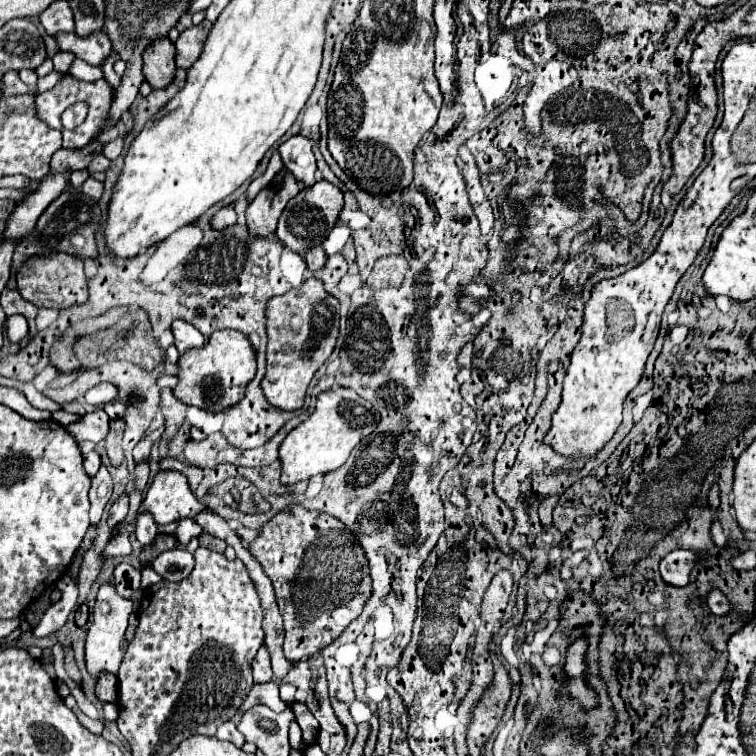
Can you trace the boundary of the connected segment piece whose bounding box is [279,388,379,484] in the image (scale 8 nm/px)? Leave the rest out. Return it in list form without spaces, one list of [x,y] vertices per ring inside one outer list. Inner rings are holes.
[[[339,388],[329,390],[317,396],[317,408],[315,412],[299,424],[287,438],[283,440],[279,448],[279,458],[283,462],[281,472],[281,484],[295,484],[299,480],[309,480],[317,474],[327,474],[331,470],[337,470],[345,464],[351,450],[367,436],[371,434],[371,426],[379,422],[377,410],[371,406],[371,402],[363,400],[357,392]]]

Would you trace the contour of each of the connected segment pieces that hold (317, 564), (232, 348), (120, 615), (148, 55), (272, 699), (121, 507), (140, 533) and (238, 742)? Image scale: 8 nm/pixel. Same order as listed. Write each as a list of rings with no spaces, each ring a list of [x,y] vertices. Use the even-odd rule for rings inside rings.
[[[289,504],[261,526],[249,552],[273,582],[285,622],[285,658],[293,664],[319,654],[337,640],[373,594],[367,556],[357,536],[325,512]]]
[[[217,330],[207,340],[203,348],[195,348],[185,352],[179,358],[179,384],[175,386],[173,394],[191,406],[207,408],[207,410],[225,410],[235,406],[243,400],[243,392],[247,384],[255,378],[257,362],[255,350],[245,334],[237,330]]]
[[[101,584],[99,592],[97,592],[95,610],[93,610],[93,622],[89,626],[87,642],[85,642],[85,662],[87,662],[87,670],[93,676],[99,676],[101,672],[117,674],[125,648],[127,648],[127,640],[125,640],[127,620],[135,612],[137,612],[137,604],[133,600],[119,596],[113,584]]]
[[[157,40],[143,54],[143,74],[153,90],[165,90],[175,78],[175,46],[171,40]]]
[[[267,682],[267,684],[255,684],[245,700],[245,704],[241,706],[241,712],[251,710],[257,704],[265,704],[269,706],[273,712],[283,712],[285,710],[285,702],[279,696],[279,686],[275,682]]]
[[[123,492],[123,494],[113,502],[113,506],[111,506],[111,510],[109,510],[109,520],[107,520],[109,528],[113,528],[113,526],[117,526],[119,522],[123,522],[125,516],[127,516],[127,510],[129,510],[129,494]]]
[[[143,514],[143,516],[137,516],[137,530],[135,530],[135,536],[137,540],[143,544],[143,546],[151,546],[155,536],[157,536],[157,526],[155,526],[155,520],[151,520],[151,516]]]
[[[227,722],[227,724],[221,724],[219,728],[217,728],[217,734],[215,734],[215,738],[219,738],[219,740],[227,740],[227,742],[233,742],[235,746],[243,746],[243,742],[245,742],[245,738],[241,736],[241,732],[235,728],[235,722]]]

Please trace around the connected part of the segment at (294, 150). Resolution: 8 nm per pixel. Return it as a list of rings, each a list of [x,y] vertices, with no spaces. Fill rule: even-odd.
[[[291,136],[287,142],[279,146],[279,154],[283,158],[285,168],[303,184],[303,188],[311,188],[315,180],[315,156],[311,152],[311,140],[305,136]]]

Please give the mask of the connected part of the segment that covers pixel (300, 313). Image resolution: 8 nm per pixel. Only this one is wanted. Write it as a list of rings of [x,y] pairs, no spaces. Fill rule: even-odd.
[[[309,278],[285,296],[271,298],[267,304],[267,374],[261,388],[273,408],[295,412],[303,406],[305,390],[319,366],[331,356],[337,336],[339,302],[325,292],[323,282]]]

